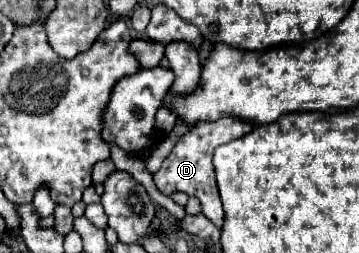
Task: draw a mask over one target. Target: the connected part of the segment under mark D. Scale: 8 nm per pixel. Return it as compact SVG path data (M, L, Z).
M222 117L216 123L198 123L196 127L190 129L190 133L174 145L172 153L164 159L162 167L156 171L156 187L170 195L172 191L184 191L186 195L194 195L200 199L202 203L202 213L204 217L208 217L218 229L222 229L224 225L224 211L222 211L222 203L218 197L218 187L216 187L216 175L214 175L214 165L212 165L212 153L218 145L228 143L232 139L240 139L242 135L252 131L252 123L244 123L240 119L234 117Z

